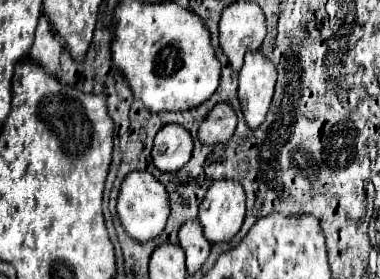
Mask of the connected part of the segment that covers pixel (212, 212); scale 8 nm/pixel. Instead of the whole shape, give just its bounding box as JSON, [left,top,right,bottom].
[200,179,246,243]

